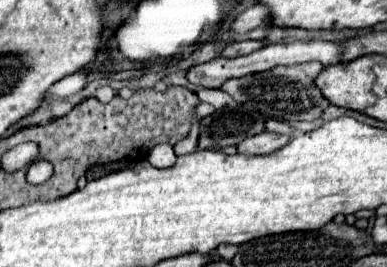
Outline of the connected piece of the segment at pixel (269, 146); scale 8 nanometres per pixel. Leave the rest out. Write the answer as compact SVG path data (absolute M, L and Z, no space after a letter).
M263 131L259 135L245 139L245 143L239 143L237 149L239 149L239 153L245 153L245 155L269 155L269 153L275 153L277 149L285 147L287 143L289 143L289 135Z

